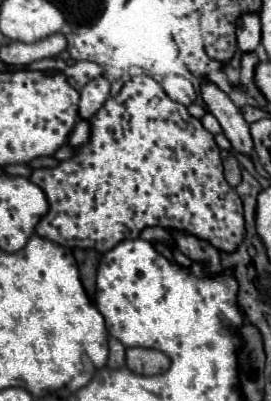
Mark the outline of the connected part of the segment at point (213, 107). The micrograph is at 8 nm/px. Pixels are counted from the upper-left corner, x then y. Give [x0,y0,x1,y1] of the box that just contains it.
[201,81,253,155]

